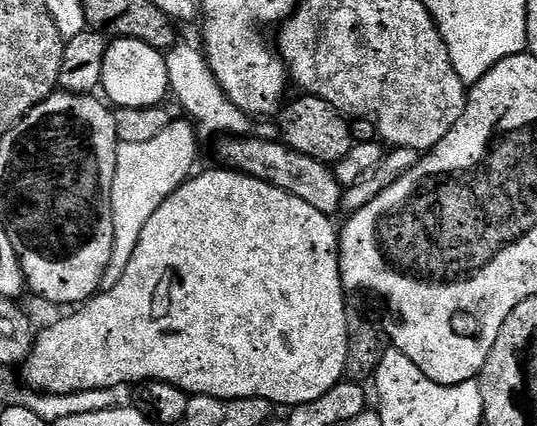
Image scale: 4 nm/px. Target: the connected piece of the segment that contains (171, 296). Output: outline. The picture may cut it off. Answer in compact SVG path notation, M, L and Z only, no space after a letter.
M203 171L182 183L149 217L145 229L141 229L141 241L133 249L133 261L121 273L117 285L100 290L82 304L72 315L56 321L52 327L40 330L35 337L31 352L22 364L23 379L30 390L49 394L73 394L78 391L99 390L123 384L138 385L149 379L165 381L177 385L188 396L204 395L218 399L264 399L272 405L284 403L287 409L300 407L302 403L317 401L333 385L344 378L347 369L347 350L349 335L347 333L347 316L349 308L343 300L345 288L339 272L339 231L334 227L332 216L313 209L301 197L285 193L260 179L242 175L239 171Z

